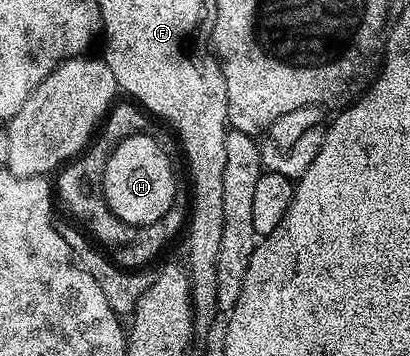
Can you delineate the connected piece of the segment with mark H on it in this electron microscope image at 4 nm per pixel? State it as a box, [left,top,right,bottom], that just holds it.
[105,131,178,225]

